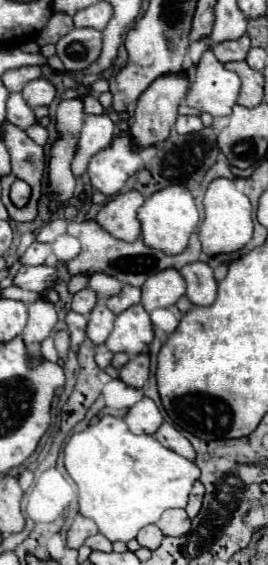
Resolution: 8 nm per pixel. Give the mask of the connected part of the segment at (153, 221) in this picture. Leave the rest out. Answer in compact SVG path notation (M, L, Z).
M168 186L154 192L138 210L140 218L140 238L146 246L164 250L164 254L180 254L188 246L190 234L198 226L198 210L194 206L192 194L184 186Z

